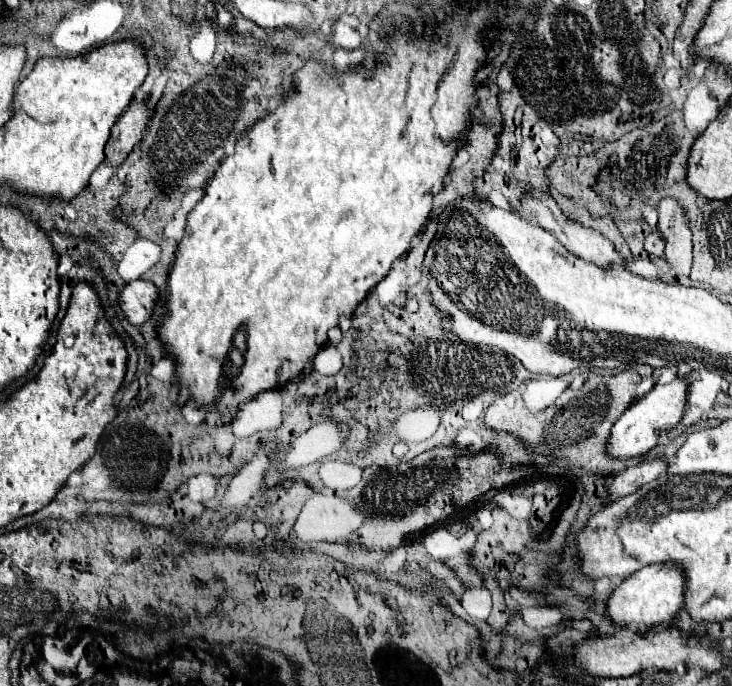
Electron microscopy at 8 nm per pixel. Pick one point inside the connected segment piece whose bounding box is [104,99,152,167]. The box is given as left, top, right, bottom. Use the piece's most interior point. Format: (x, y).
(128, 131)

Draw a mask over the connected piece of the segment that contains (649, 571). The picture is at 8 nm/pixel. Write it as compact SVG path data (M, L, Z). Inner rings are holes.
M650 563L638 569L622 581L622 585L608 599L608 615L616 625L628 629L652 629L658 625L670 625L674 615L684 603L684 581L680 563Z

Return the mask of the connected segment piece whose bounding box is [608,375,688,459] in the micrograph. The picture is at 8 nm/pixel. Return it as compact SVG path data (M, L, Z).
M676 375L674 381L666 385L654 385L650 393L632 403L630 409L624 411L622 417L614 423L608 441L608 453L622 459L646 455L652 447L658 445L660 437L664 437L682 419L686 411L686 391L688 391L688 379L684 375Z

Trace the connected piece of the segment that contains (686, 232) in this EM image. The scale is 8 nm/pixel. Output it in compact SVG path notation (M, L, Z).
M664 197L658 205L660 221L658 229L666 241L664 255L674 269L676 275L690 275L692 265L692 229L682 205L672 199Z

